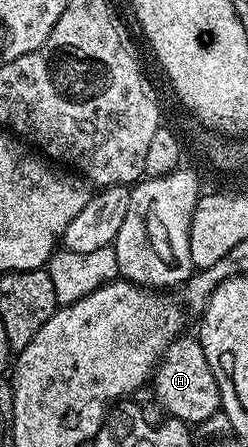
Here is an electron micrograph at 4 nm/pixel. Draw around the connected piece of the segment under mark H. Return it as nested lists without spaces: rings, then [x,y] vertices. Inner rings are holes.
[[[179,336],[166,349],[159,363],[154,368],[152,387],[158,402],[171,418],[179,418],[187,424],[206,422],[222,409],[220,388],[216,384],[216,376],[212,376],[212,368],[208,368],[208,356],[204,356],[204,348],[197,337]]]

